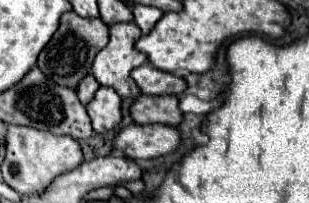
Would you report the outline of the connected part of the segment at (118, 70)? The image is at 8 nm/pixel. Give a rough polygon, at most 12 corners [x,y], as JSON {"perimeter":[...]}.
{"perimeter":[[135,22],[109,28],[93,76],[121,98],[141,96],[131,70],[147,62]]}

